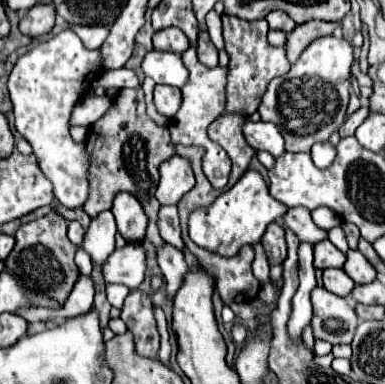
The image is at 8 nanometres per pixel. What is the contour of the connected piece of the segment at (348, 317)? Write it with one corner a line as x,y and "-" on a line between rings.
315,287
311,293
313,301
313,333
317,339
337,343
351,343
355,327
359,323
357,313
347,301
323,287

